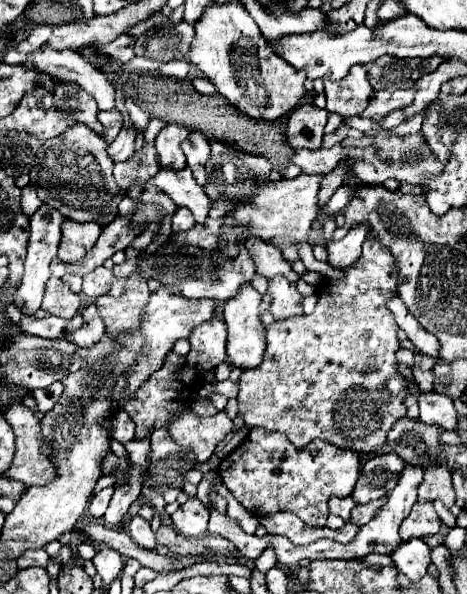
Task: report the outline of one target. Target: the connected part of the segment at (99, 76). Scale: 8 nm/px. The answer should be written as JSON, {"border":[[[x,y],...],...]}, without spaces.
{"border":[[[48,47],[46,51],[34,51],[28,55],[28,61],[24,65],[34,65],[60,81],[78,83],[96,99],[100,111],[114,109],[114,87],[108,75],[98,71],[94,63],[84,63],[74,51],[54,51]]]}

